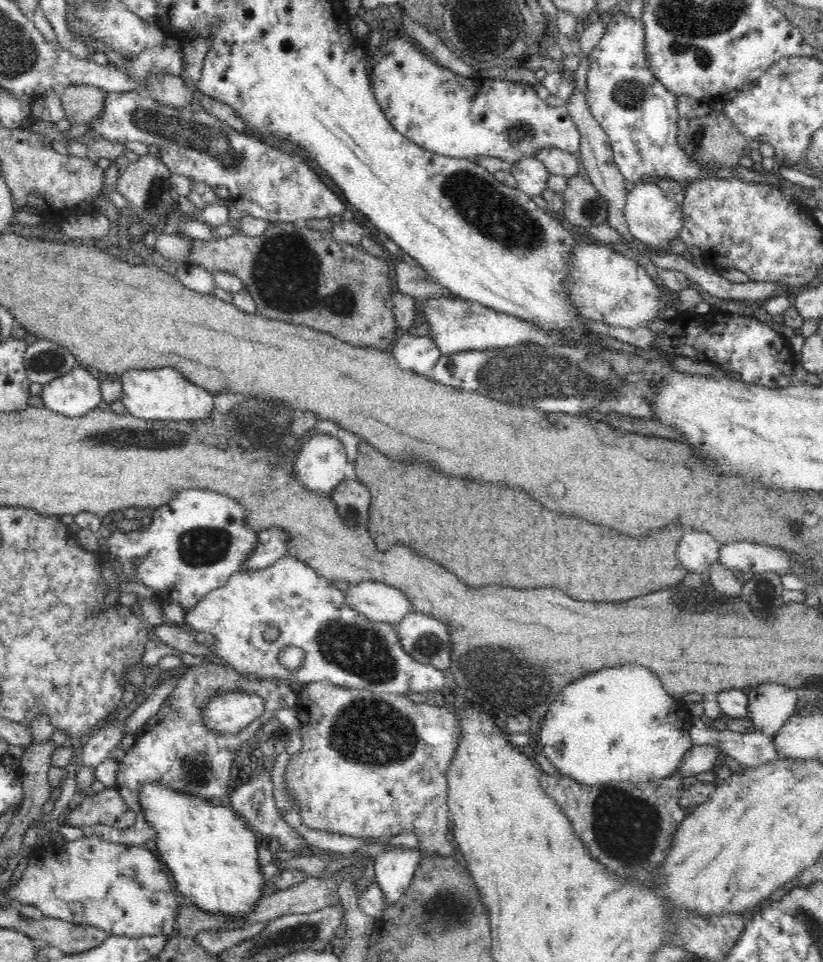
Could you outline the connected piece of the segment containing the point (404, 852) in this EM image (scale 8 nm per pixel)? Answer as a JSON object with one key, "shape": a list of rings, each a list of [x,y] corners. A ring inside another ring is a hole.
{"shape":[[[389,845],[379,851],[375,859],[375,882],[381,888],[388,907],[398,902],[419,867],[424,851]]]}

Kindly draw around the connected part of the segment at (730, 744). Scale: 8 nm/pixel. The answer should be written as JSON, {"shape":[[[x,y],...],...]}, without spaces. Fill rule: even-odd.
{"shape":[[[700,717],[692,720],[690,737],[692,736],[694,745],[715,746],[747,768],[778,760],[780,754],[775,747],[774,738],[759,731],[740,734],[732,730],[715,730],[704,723]]]}

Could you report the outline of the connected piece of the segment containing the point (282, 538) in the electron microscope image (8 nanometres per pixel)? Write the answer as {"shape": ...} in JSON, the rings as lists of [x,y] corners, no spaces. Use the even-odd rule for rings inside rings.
{"shape":[[[278,527],[258,531],[258,542],[252,556],[244,562],[244,569],[260,570],[272,566],[288,556],[288,533]]]}

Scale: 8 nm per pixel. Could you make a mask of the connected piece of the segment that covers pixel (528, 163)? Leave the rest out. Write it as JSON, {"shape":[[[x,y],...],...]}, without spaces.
{"shape":[[[535,156],[520,158],[512,166],[511,174],[517,181],[517,188],[531,197],[544,192],[550,176],[545,165]]]}

